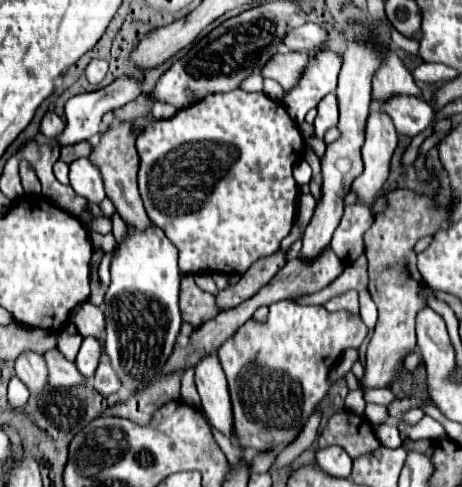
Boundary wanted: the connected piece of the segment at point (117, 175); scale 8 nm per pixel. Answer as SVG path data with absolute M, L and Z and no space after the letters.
M118 123L118 125L110 125L110 129L106 133L102 133L100 143L94 147L94 155L90 155L90 159L94 159L94 163L98 165L102 179L104 179L104 189L106 195L114 201L118 215L122 217L122 221L136 229L136 231L146 231L152 227L152 221L148 219L140 193L138 193L138 183L136 183L136 173L138 173L138 153L134 147L138 131L134 131L132 123Z

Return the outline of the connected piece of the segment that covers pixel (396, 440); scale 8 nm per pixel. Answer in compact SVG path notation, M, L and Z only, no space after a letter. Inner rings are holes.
M394 421L382 423L382 425L376 429L376 437L378 437L378 441L380 441L384 447L400 447L400 445L402 445L400 431L398 431L398 427L396 427Z

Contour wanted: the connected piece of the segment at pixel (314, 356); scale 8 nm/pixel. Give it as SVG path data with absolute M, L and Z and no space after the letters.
M298 297L272 303L268 319L262 323L256 319L244 323L236 331L236 335L222 343L218 349L218 357L226 373L232 397L234 431L238 433L238 445L248 451L266 453L280 451L288 447L292 441L296 441L304 423L330 389L328 373L332 365L348 347L360 347L366 333L368 329L364 327L359 315L355 316L345 311L343 315L328 313L324 305L298 305Z

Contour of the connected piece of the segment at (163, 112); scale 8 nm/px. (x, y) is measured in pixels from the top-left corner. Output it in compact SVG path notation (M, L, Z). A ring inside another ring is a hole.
M157 101L152 107L152 114L154 119L168 119L174 116L176 113L177 109L169 103Z

